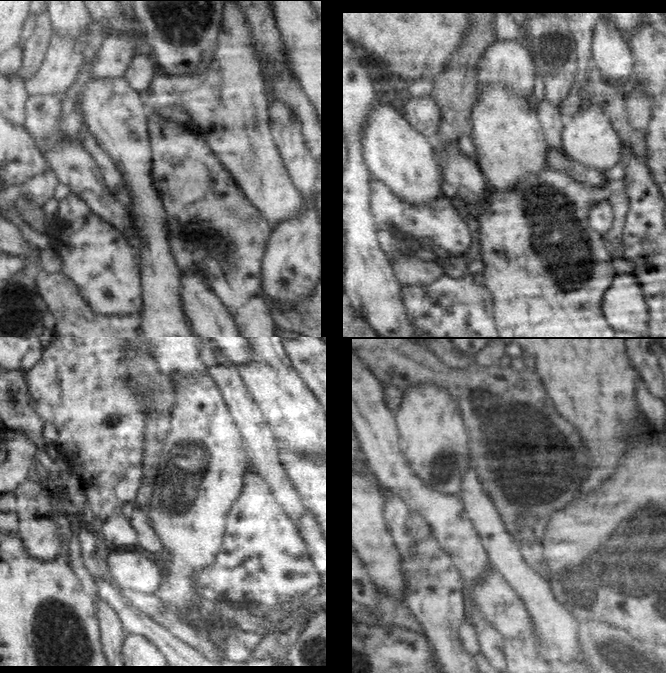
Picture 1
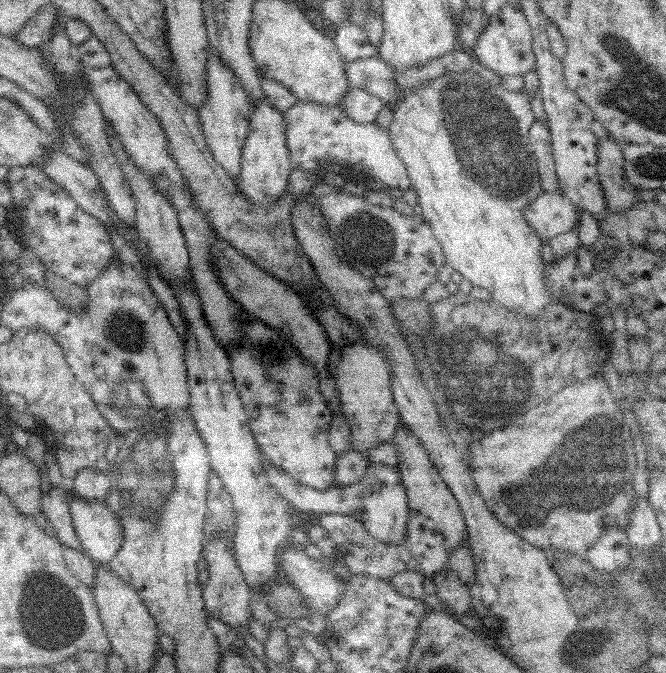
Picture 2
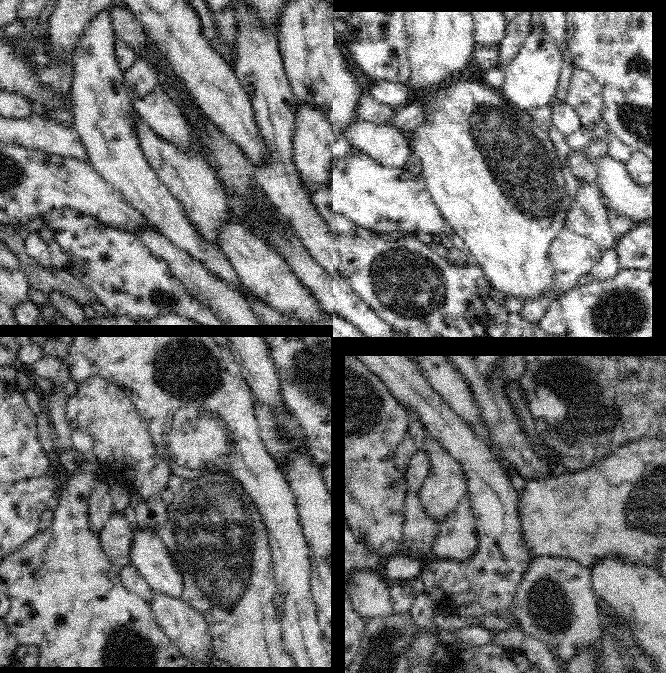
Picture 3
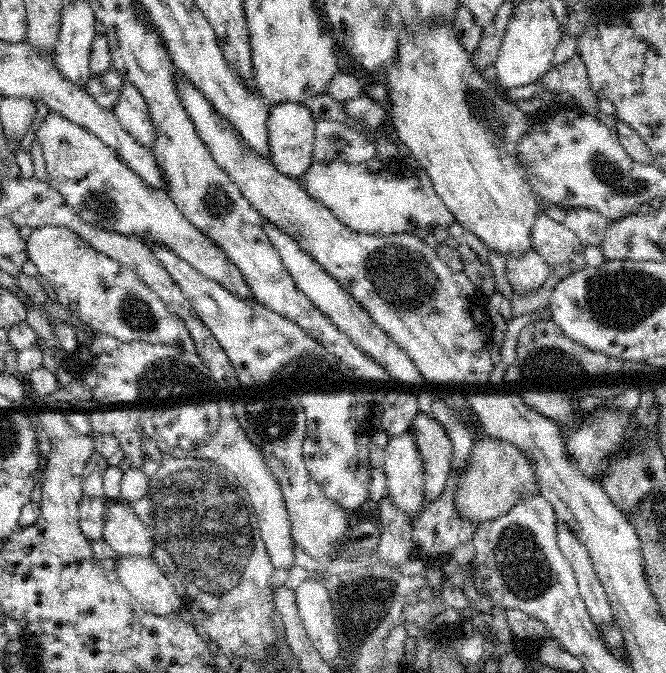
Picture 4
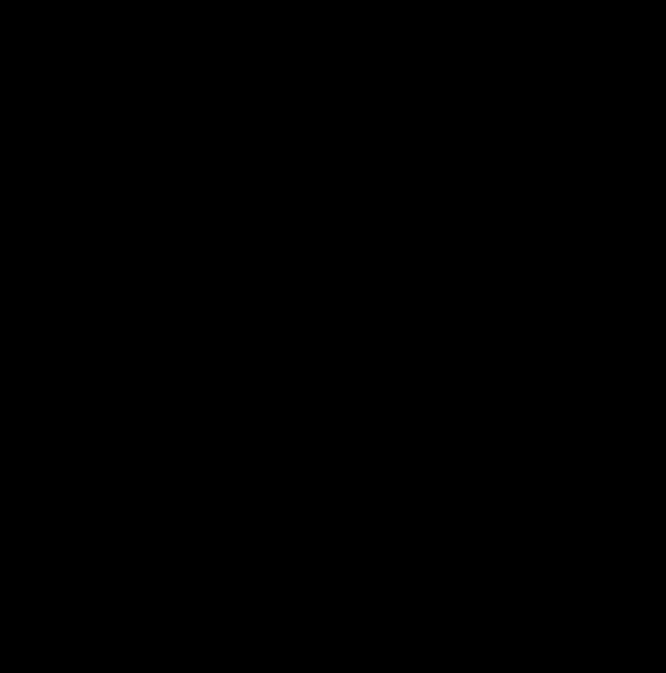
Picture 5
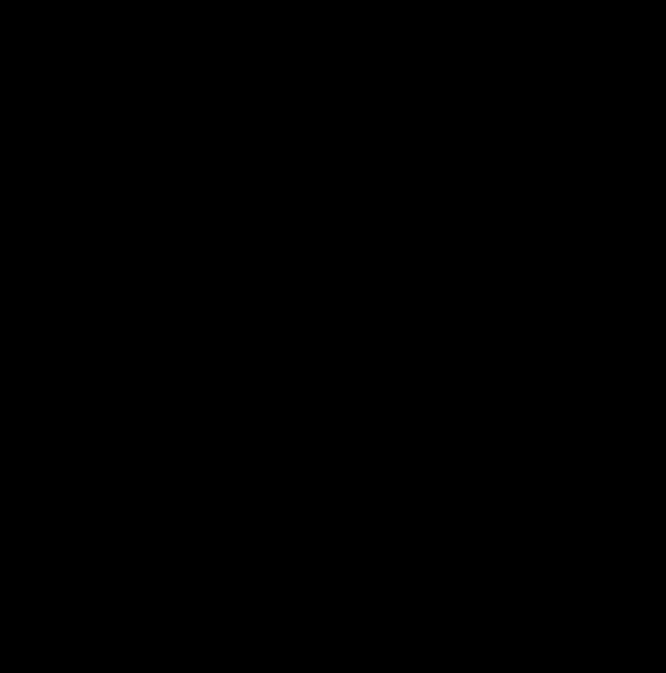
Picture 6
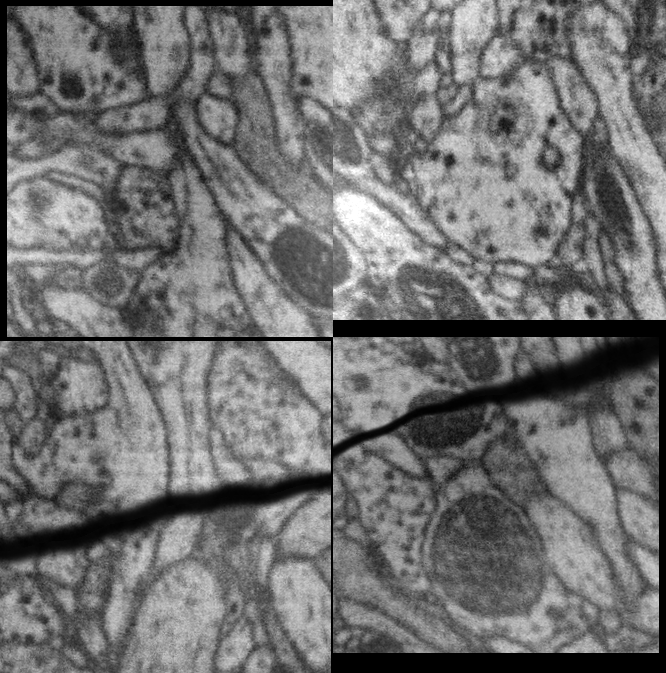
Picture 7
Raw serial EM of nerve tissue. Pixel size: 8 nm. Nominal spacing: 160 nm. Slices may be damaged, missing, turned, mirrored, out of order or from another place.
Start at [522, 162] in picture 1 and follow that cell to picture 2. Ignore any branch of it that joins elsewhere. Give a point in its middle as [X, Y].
[418, 25]

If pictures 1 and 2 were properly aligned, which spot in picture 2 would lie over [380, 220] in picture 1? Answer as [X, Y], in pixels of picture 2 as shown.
[311, 142]

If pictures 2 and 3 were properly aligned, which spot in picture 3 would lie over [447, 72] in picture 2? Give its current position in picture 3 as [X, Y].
[479, 103]

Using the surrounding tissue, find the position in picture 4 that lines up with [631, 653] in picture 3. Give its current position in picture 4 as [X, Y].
[604, 603]

